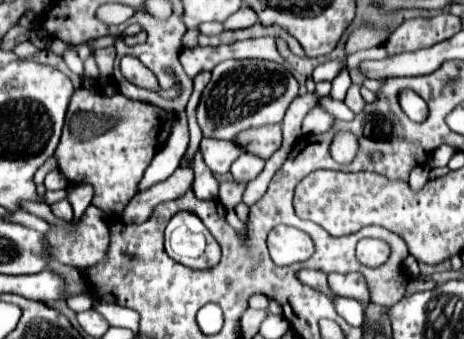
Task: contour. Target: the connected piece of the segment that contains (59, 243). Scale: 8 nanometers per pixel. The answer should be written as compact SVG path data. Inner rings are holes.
M22 201L22 203L20 203L20 209L26 211L26 213L32 213L32 215L36 215L36 217L42 217L42 219L48 221L50 225L54 225L54 229L46 233L46 237L48 237L50 253L52 253L52 257L54 257L56 261L60 261L60 263L64 263L64 265L68 265L68 267L74 267L74 269L90 269L90 267L98 265L100 261L104 261L106 251L108 251L108 245L110 245L110 237L108 237L110 231L108 231L106 215L102 213L102 209L90 205L90 207L84 211L84 215L82 215L76 233L66 233L64 227L66 227L68 223L62 221L62 219L56 219L56 217L52 215L50 207L44 205L44 203L38 203L38 201Z

